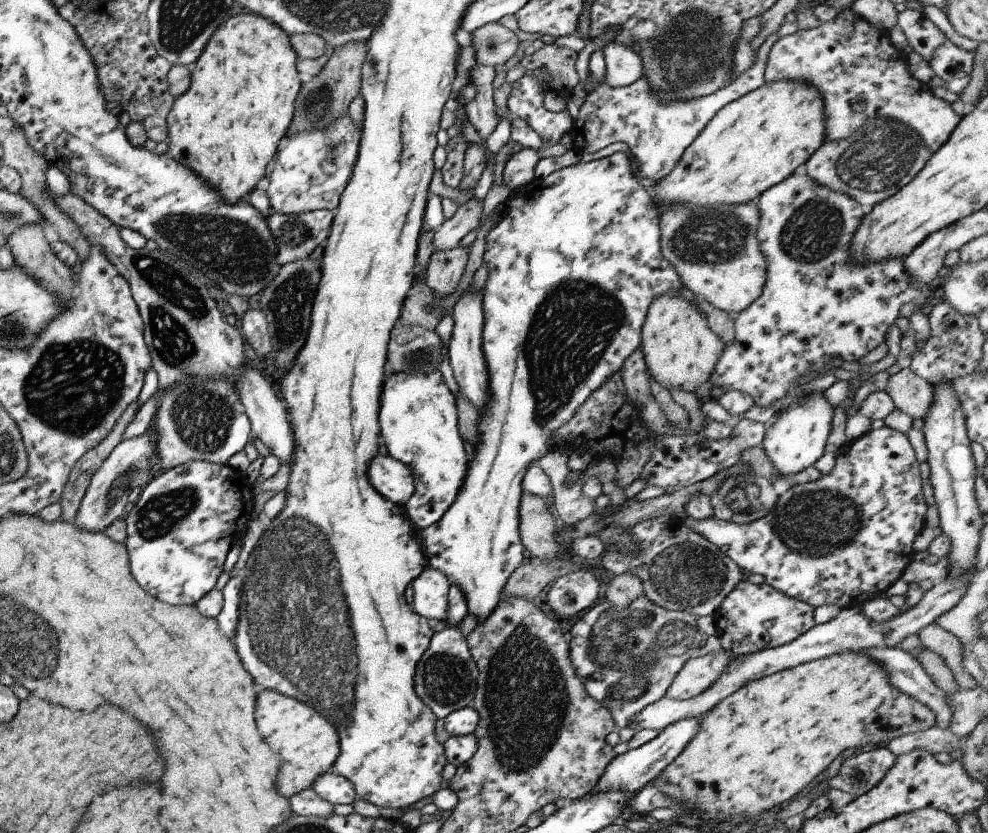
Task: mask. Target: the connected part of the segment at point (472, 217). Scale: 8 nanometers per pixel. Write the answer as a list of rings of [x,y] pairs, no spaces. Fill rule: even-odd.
[[[470,197],[457,206],[455,213],[435,228],[432,238],[433,251],[457,247],[457,243],[467,232],[477,228],[481,220],[482,202]]]

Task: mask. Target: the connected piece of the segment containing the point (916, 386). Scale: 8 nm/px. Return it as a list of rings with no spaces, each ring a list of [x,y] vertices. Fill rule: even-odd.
[[[909,367],[889,374],[881,388],[893,401],[894,408],[908,414],[912,419],[922,419],[925,416],[934,391],[933,386]]]

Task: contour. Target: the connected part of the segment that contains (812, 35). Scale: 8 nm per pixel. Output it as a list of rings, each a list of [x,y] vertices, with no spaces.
[[[847,7],[839,11],[831,22],[808,29],[795,31],[779,38],[771,46],[764,66],[766,81],[801,79],[813,85],[821,93],[824,102],[825,141],[838,141],[860,129],[869,118],[896,118],[912,128],[933,154],[957,126],[960,116],[949,107],[947,101],[934,97],[918,79],[916,73],[909,70],[903,52],[898,51],[889,41],[887,32],[870,23],[853,9]]]

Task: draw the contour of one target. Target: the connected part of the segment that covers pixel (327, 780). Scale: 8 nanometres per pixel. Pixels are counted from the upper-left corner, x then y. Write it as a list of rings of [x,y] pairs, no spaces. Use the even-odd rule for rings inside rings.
[[[327,770],[317,775],[310,786],[323,800],[334,804],[350,804],[356,798],[353,785],[342,776]]]

